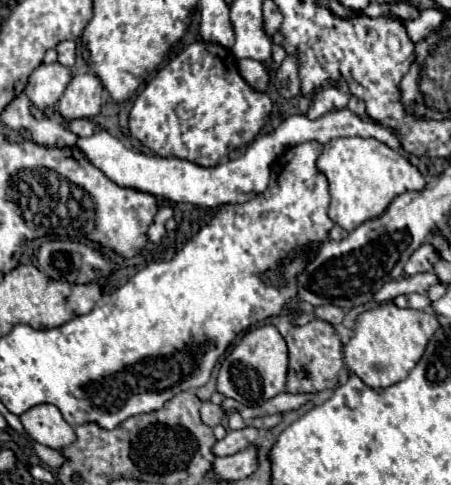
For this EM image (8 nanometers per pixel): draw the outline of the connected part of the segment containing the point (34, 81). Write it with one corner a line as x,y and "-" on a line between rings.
59,62
41,64
31,72
29,82
25,86
25,94
29,96
35,108
45,110
57,104
69,80
71,80
71,70
61,66

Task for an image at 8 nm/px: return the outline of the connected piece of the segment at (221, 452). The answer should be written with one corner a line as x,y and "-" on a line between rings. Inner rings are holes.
247,426
247,428
241,428
241,430
231,430
223,440
219,440
213,446
213,454
215,456
229,456
229,454
235,454
235,452
241,452
245,446
255,444
257,436
259,436
259,430
253,428
253,426

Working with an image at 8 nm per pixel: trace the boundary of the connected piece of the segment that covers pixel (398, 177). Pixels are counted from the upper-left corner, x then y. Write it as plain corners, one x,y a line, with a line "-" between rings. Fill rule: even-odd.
375,138
329,140
317,164
329,180
329,218
347,232
353,232
367,220
379,218
395,196
411,190
423,190
427,184
417,166
413,166
405,156
391,150
383,142
377,142

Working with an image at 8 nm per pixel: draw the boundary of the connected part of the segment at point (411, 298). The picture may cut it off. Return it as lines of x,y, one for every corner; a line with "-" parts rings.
407,294
407,296
397,296
393,300
399,308
413,308
413,310
427,310
431,306
431,300
425,294

